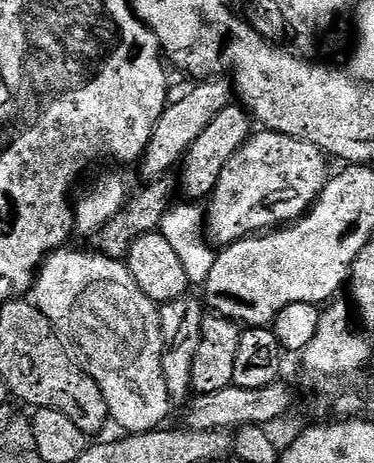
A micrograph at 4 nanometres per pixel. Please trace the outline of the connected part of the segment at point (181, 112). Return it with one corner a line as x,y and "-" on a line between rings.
202,80
195,86
198,87
188,91
179,102
171,101
166,111
160,116
152,132
152,140
140,159
144,179
163,178
167,173
173,171
185,159
192,144
200,140
200,134
204,132
204,128
208,128
208,124
212,124
212,120
216,120
216,116
220,116
224,108
232,105
232,86
229,81

